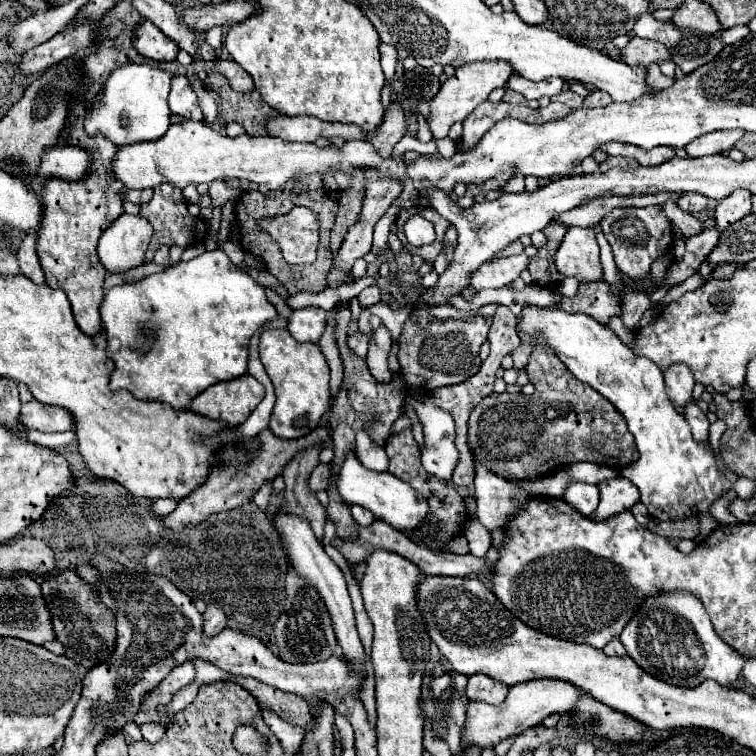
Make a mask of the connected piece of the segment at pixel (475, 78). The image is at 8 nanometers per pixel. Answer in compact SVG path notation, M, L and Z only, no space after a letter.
M477 61L477 63L467 63L467 65L461 65L455 69L455 75L449 77L437 97L433 97L431 101L431 119L429 119L429 129L433 133L433 137L447 137L447 131L449 127L455 123L455 121L465 121L467 115L473 113L473 109L487 101L489 93L497 87L503 87L509 79L509 75L513 73L511 71L513 67L507 63L507 61Z

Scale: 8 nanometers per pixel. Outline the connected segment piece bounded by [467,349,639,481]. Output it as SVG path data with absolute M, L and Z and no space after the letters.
M549 349L533 351L527 363L527 375L529 381L535 385L533 395L525 397L509 393L491 393L483 397L471 411L467 443L477 465L487 467L491 473L507 481L535 481L541 475L549 475L577 461L593 461L619 471L639 459L639 451L635 447L633 435L627 429L625 417L617 409L613 409L611 401L605 401L605 397L601 397L595 389L577 381L569 373L569 369L565 369L565 365L557 361L555 353L549 353Z

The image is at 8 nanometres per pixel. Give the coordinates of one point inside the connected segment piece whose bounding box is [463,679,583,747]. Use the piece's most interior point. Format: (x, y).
(526, 705)

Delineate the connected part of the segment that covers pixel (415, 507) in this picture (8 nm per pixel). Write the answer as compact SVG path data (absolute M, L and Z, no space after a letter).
M349 451L345 461L339 465L339 477L337 477L335 485L345 503L349 503L349 505L357 503L357 505L369 509L375 517L387 521L391 527L397 527L399 531L405 529L405 533L409 533L409 529L415 529L419 525L421 517L425 517L425 513L429 513L429 507L425 505L425 497L421 497L413 487L409 487L399 477L393 477L389 471L377 473L377 471L367 469L353 451Z

